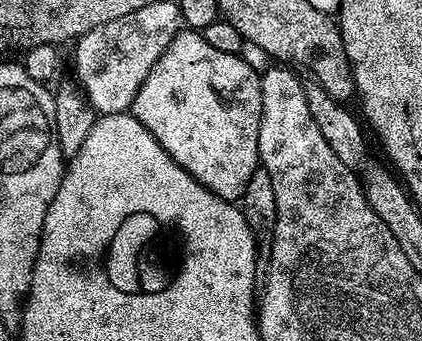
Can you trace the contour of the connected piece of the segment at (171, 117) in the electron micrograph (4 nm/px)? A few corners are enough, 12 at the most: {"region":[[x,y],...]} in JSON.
{"region":[[181,30],[131,115],[238,201],[259,162],[261,76]]}

